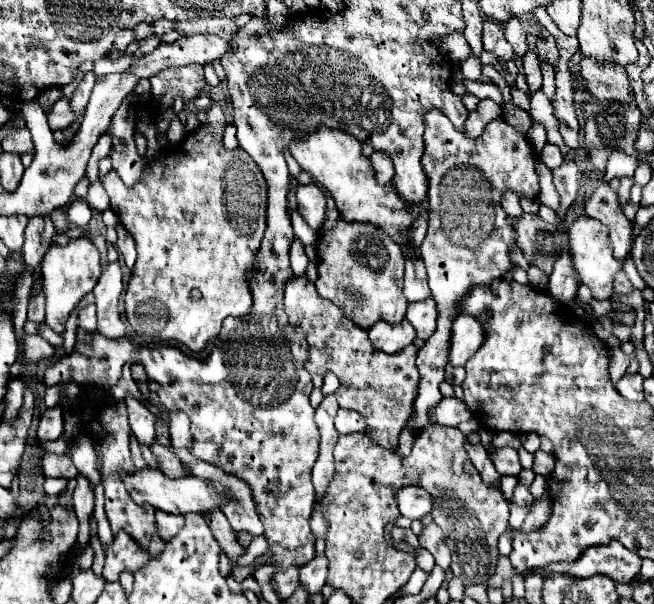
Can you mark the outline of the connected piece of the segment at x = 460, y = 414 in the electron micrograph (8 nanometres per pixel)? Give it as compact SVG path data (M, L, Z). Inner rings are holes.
M444 398L436 408L430 410L432 420L436 420L438 424L459 424L467 421L472 417L472 413L468 406L464 404L464 400L454 398Z

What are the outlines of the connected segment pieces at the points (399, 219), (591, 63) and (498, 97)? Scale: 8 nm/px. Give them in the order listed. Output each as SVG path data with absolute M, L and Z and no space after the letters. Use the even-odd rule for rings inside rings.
M318 128L312 136L298 140L288 148L290 154L296 158L302 170L306 170L314 180L328 188L334 196L340 216L346 222L370 222L386 230L394 242L402 242L402 234L410 228L412 216L408 212L408 204L396 194L394 186L378 186L374 178L372 164L366 156L362 156L360 142L346 134L344 130L332 128Z
M582 58L580 76L584 88L598 100L628 102L634 96L626 70L620 64L596 64L596 60Z
M460 72L456 74L462 82L464 82L464 86L468 88L468 92L470 94L474 94L474 96L478 96L478 98L490 98L490 100L494 100L496 104L504 104L504 100L502 100L502 94L500 94L500 88L496 86L496 84L484 84L484 82L468 82L468 80L464 80L462 76L460 76Z

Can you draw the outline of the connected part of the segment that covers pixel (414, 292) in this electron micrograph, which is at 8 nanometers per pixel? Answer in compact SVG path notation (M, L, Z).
M420 258L406 260L406 272L404 272L404 296L414 300L424 300L430 296L430 288L426 284L426 268Z

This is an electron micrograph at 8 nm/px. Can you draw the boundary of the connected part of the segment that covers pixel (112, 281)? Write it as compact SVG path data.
M108 264L94 288L98 306L98 332L108 338L126 338L126 326L120 320L118 298L122 292L122 272L118 264Z

